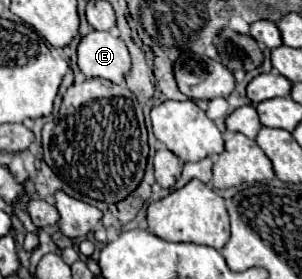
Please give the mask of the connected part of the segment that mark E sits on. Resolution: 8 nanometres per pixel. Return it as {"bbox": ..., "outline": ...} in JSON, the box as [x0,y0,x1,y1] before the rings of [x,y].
{"bbox":[78,31,130,83],"outline":[[[90,31],[78,43],[78,67],[88,79],[100,77],[112,83],[124,83],[124,75],[130,71],[130,55],[118,35],[110,31]]]}

